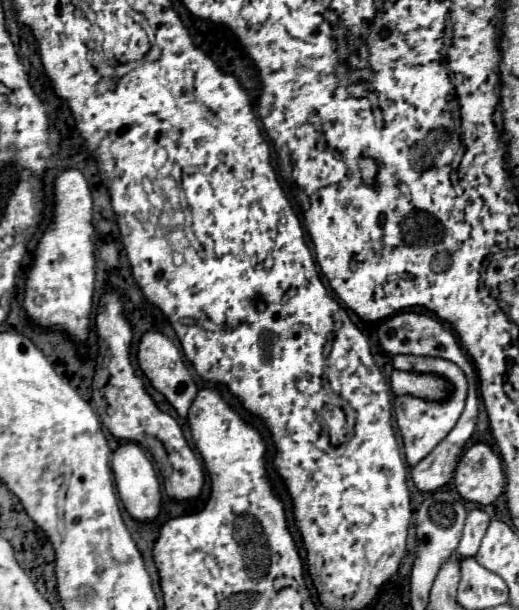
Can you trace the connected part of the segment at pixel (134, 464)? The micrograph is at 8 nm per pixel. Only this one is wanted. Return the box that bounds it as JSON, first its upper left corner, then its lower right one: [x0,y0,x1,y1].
[111,445,161,523]

